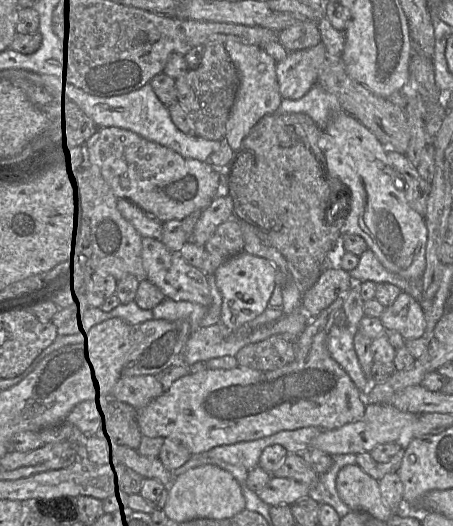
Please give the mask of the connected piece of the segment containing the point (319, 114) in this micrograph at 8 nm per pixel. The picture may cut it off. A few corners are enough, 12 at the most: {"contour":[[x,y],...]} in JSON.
{"contour":[[316,83],[297,100],[283,98],[277,113],[304,113],[322,131],[343,109]]}

